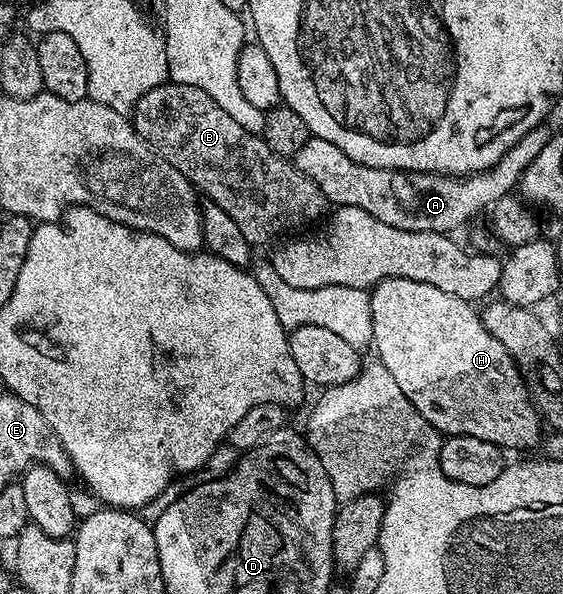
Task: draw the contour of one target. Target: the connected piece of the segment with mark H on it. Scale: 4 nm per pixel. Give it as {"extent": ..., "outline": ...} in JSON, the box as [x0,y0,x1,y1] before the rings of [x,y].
{"extent":[370,278,545,452],"outline":[[[389,278],[383,279],[377,283],[370,291],[373,318],[373,334],[372,343],[375,348],[377,361],[385,364],[385,368],[389,368],[393,380],[397,380],[401,392],[405,392],[405,396],[409,396],[409,404],[413,404],[413,408],[417,408],[417,412],[421,412],[421,416],[425,416],[425,420],[434,430],[438,430],[440,435],[454,436],[477,436],[477,440],[489,440],[489,444],[497,444],[500,450],[510,452],[510,450],[531,450],[544,437],[545,423],[535,404],[531,400],[531,394],[527,391],[527,386],[523,382],[523,377],[519,375],[519,370],[515,367],[513,356],[509,356],[509,352],[505,348],[505,344],[501,344],[501,340],[497,340],[497,336],[493,336],[485,328],[480,311],[470,301],[459,299],[456,295],[450,295],[443,292],[439,288],[435,288],[431,284],[418,283],[417,280]]]}

